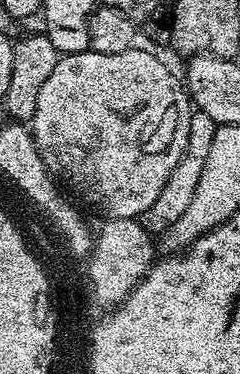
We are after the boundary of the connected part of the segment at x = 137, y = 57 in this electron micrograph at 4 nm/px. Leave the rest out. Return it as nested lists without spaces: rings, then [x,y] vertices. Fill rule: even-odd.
[[[131,49],[122,53],[100,53],[94,50],[81,51],[71,55],[62,55],[58,60],[56,69],[52,69],[48,81],[40,85],[40,98],[36,100],[36,113],[29,120],[28,126],[34,136],[34,144],[55,180],[66,178],[65,186],[83,195],[94,207],[103,211],[103,216],[111,219],[138,219],[160,197],[161,191],[168,181],[169,175],[176,169],[186,151],[189,137],[189,119],[192,112],[192,100],[183,84],[153,55],[150,51]]]

